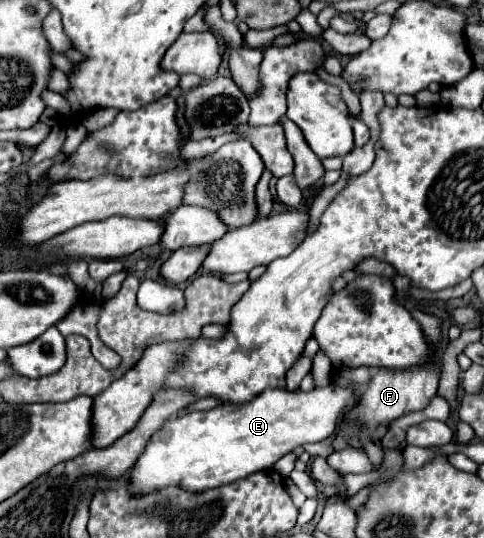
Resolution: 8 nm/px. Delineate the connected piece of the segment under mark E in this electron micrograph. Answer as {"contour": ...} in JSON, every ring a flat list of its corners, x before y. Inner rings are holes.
{"contour":[[321,387,309,393,287,389,265,389,247,405,219,405,209,411,193,411,169,419,147,443,129,471,129,495,141,497,165,487,181,487,203,493,233,483,251,473,271,469,283,455,303,443,323,441,333,435,337,417,353,403,353,391]]}

